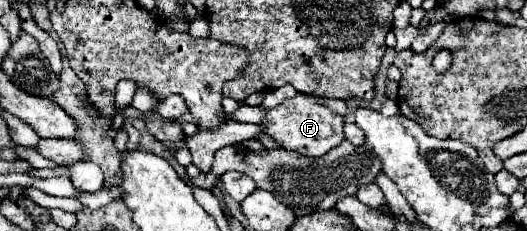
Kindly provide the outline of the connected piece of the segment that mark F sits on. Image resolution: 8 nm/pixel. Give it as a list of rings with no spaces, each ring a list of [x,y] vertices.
[[[297,94],[295,98],[281,102],[279,106],[271,108],[265,114],[265,118],[261,120],[261,128],[265,130],[265,134],[269,134],[281,148],[295,150],[295,152],[299,152],[303,156],[311,156],[311,158],[323,156],[325,152],[337,148],[345,140],[343,124],[345,122],[339,114],[325,108],[317,98],[313,98],[309,94]]]

